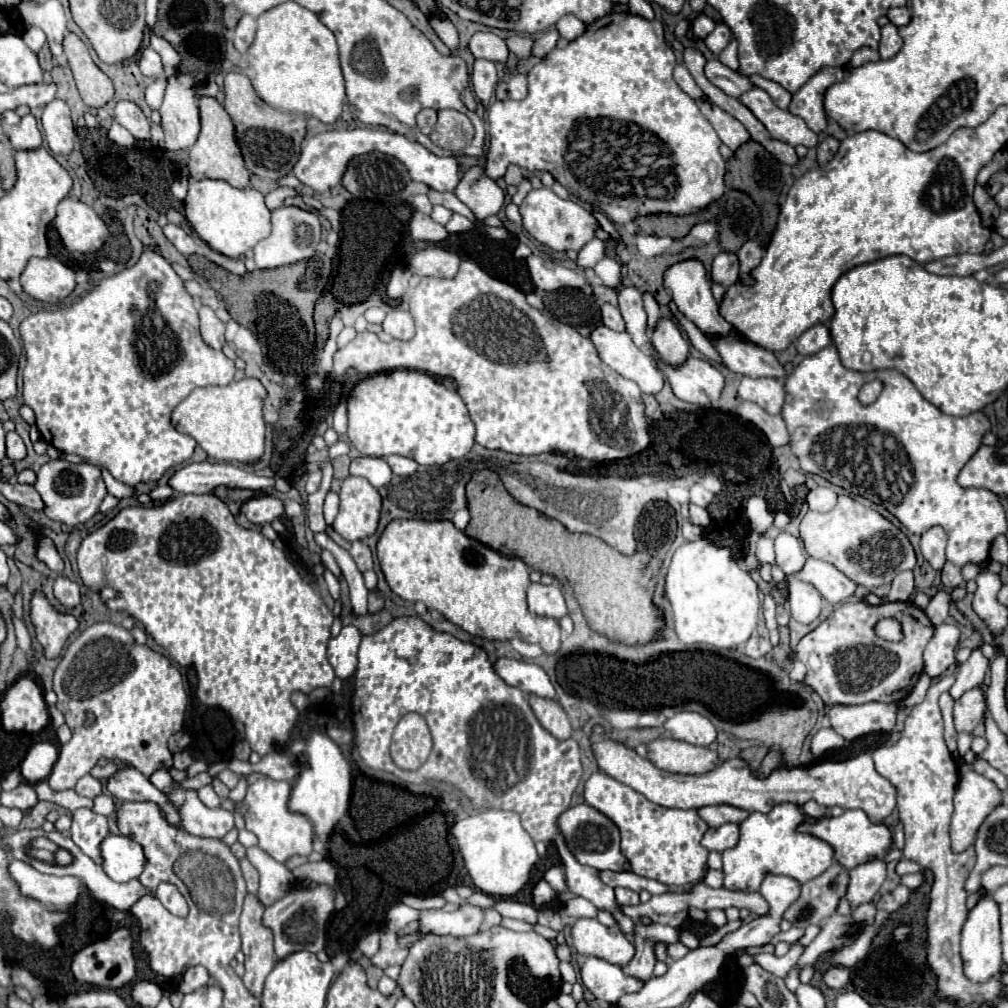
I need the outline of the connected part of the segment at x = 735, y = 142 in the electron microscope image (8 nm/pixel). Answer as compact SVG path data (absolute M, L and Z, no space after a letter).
M701 101L699 103L701 113L709 119L709 123L713 125L713 129L717 131L719 139L729 147L729 149L739 149L743 143L747 143L751 139L749 131L743 127L741 121L737 121L735 117L731 117L729 113L723 113L723 109L719 109L717 105L709 103L709 101Z

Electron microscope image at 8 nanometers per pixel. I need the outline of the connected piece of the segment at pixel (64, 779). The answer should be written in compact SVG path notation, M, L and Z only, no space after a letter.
M95 623L81 631L81 635L65 649L61 663L55 669L53 691L57 695L57 709L65 715L67 725L73 727L73 737L69 743L61 745L59 759L47 779L53 791L73 789L77 779L87 775L101 757L109 761L125 761L147 777L161 767L173 765L173 753L167 749L167 739L183 727L187 707L181 673L165 655L135 643L131 633L121 625Z

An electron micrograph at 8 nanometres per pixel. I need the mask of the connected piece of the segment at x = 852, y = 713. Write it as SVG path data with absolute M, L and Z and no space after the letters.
M863 703L863 705L831 705L827 707L831 727L847 741L870 732L891 732L895 727L895 705Z

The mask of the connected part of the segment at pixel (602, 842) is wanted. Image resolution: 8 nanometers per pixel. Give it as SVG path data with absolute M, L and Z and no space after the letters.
M583 803L583 805L567 809L559 817L559 829L567 841L567 847L571 849L571 853L577 857L581 865L589 865L597 871L629 871L627 859L619 847L621 837L619 837L617 825L609 817L593 809L591 805Z

